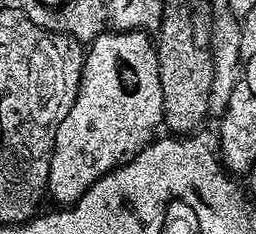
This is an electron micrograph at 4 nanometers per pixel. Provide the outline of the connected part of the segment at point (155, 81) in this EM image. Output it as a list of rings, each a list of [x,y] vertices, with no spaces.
[[[113,30],[93,38],[84,55],[80,91],[76,94],[66,120],[58,124],[52,153],[48,160],[47,193],[56,204],[76,202],[103,174],[129,162],[138,151],[153,141],[164,120],[162,76],[156,55],[156,42],[142,30]]]

